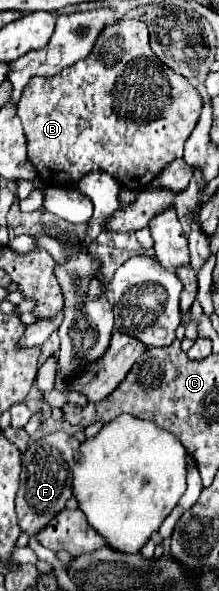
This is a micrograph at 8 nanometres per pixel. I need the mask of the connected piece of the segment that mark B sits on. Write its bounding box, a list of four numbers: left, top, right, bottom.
[18,18,202,190]

